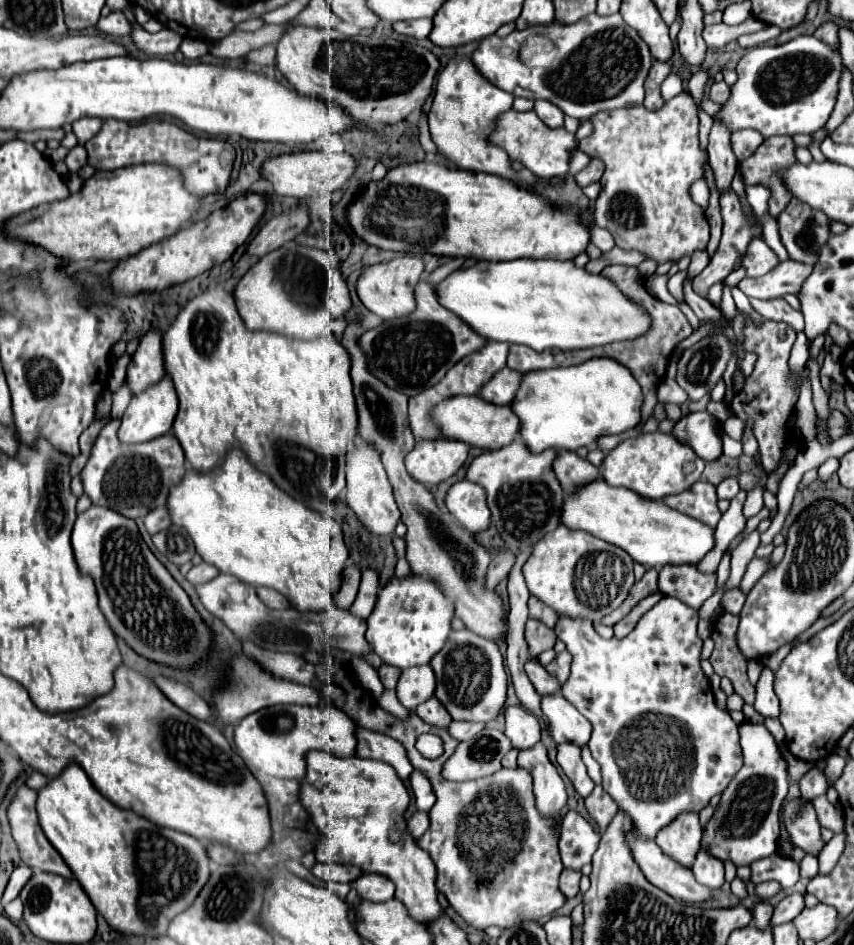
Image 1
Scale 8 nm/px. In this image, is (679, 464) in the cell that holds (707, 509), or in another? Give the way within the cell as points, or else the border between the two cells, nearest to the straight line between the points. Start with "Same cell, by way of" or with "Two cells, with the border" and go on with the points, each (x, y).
Two cells, with the border (663, 500), (665, 497), (668, 497), (669, 495), (681, 494), (682, 492), (688, 491), (697, 481), (700, 480)

